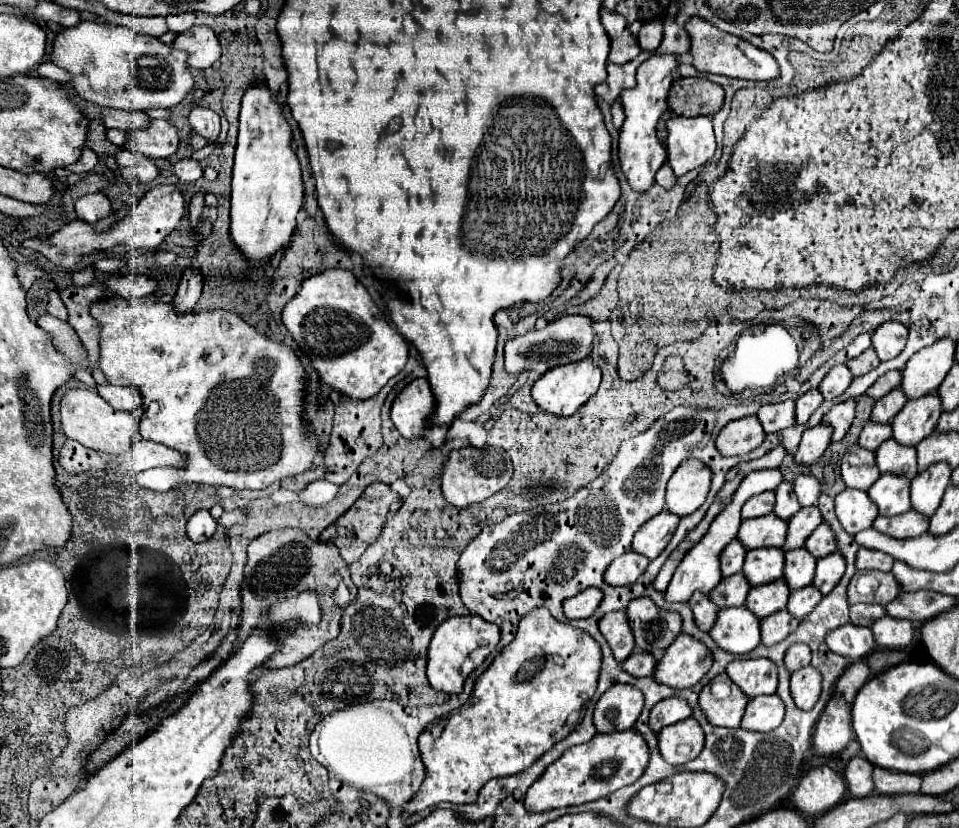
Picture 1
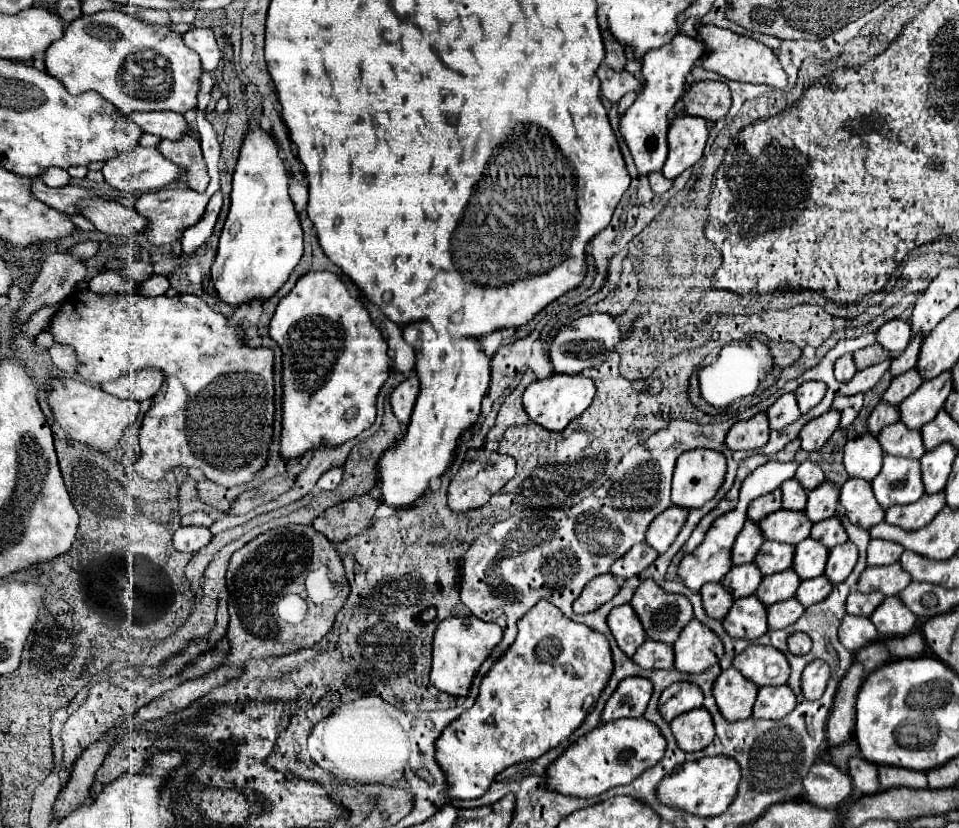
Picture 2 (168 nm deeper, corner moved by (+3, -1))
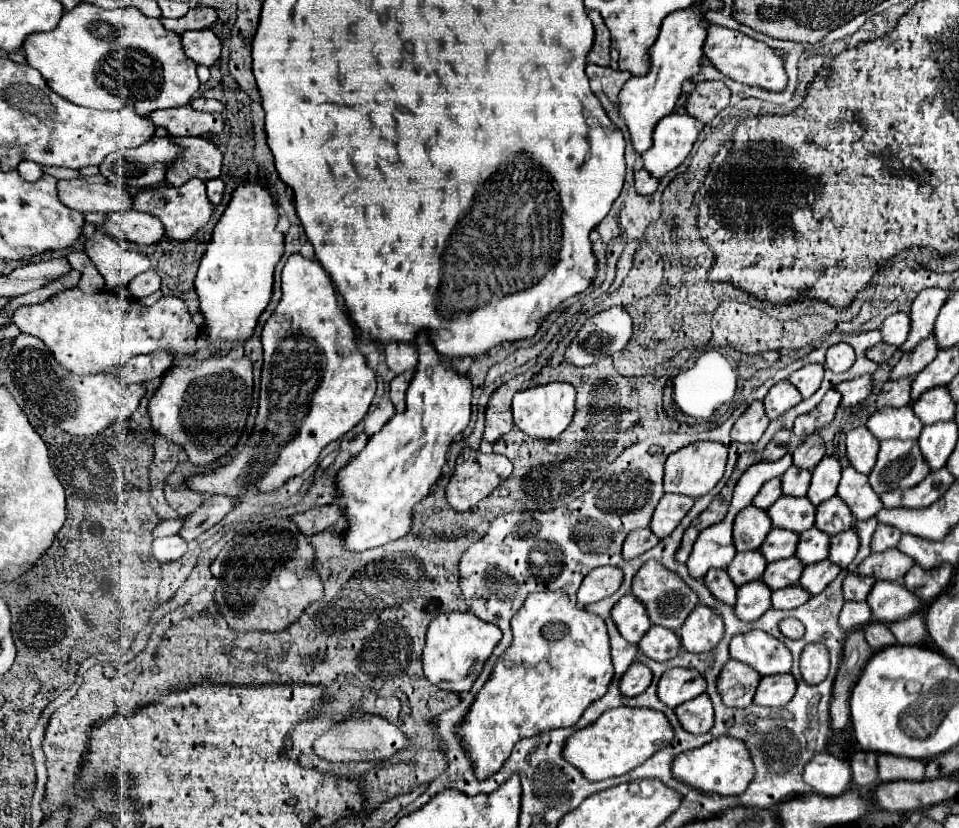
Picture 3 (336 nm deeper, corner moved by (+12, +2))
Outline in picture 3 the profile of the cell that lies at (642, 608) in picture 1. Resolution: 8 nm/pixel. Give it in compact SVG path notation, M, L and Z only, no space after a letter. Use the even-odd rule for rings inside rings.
M648 560L638 570L632 582L632 594L646 604L646 610L654 624L660 624L672 630L678 630L684 624L684 620L688 618L688 614L698 606L698 594L676 572L658 564L658 560Z

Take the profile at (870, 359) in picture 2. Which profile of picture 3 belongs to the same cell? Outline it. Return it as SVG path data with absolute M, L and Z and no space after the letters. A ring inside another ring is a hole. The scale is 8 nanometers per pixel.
M882 342L882 344L878 344L878 346L874 346L874 348L868 350L868 358L874 360L874 362L878 362L878 364L882 364L882 362L886 362L896 350L898 350L896 346L890 346L890 344L884 344L884 342Z

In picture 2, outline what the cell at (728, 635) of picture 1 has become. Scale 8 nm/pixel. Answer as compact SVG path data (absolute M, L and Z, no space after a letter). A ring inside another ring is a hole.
M755 595L737 599L725 615L723 627L733 639L759 639L767 631L767 609Z

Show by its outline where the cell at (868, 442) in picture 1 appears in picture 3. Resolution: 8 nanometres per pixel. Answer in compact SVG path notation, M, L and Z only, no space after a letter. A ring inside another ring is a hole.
M904 376L902 380L888 380L882 388L882 392L878 394L878 408L900 408L900 406L908 406L912 402L910 398L910 384L912 378Z

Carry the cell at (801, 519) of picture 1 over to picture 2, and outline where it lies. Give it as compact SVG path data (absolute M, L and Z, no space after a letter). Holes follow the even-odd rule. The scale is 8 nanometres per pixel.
M829 481L819 485L809 493L805 507L807 519L811 519L811 523L817 523L827 517L833 517L837 511L837 501L839 501L839 489L835 489Z

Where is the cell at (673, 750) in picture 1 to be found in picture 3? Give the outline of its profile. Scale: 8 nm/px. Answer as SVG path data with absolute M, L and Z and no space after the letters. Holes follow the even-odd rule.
M706 692L702 696L696 696L694 700L688 700L686 704L680 704L676 708L676 714L682 728L690 734L704 734L714 724L714 708Z

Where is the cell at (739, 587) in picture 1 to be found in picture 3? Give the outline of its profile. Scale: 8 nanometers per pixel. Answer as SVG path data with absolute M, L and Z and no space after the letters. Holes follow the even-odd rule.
M746 550L746 552L736 554L736 558L728 566L728 572L730 572L732 582L736 586L742 586L750 580L758 580L762 572L766 570L766 564L768 562L760 550Z

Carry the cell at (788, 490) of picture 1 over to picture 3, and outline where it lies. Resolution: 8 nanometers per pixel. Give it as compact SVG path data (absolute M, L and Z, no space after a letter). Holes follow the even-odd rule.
M790 466L784 476L782 476L782 490L788 496L806 496L808 486L810 486L812 470L804 470L798 466Z

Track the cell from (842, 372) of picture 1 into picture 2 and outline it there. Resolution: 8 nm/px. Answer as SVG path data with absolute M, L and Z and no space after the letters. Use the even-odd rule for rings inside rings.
M843 355L837 359L835 363L835 379L839 379L841 383L847 383L853 379L855 375L855 363L853 363L853 357L851 355Z

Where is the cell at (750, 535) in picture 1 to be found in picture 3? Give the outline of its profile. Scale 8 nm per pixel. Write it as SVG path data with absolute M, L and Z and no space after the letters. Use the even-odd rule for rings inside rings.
M780 496L768 510L772 518L774 528L786 528L794 532L804 532L814 526L814 514L816 506L804 496L804 498L794 498L794 496Z

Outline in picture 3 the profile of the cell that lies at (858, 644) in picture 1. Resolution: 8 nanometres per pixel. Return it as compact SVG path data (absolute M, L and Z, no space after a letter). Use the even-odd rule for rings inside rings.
M846 602L840 612L840 626L848 632L868 624L872 618L868 602Z

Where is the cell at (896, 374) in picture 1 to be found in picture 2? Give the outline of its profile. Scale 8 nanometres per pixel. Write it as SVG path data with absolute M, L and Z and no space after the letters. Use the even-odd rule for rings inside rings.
M917 337L917 339L911 339L909 347L907 347L899 357L895 357L895 359L891 361L891 369L889 369L889 373L891 373L893 379L899 377L899 375L903 375L903 371L909 371L909 369L915 367L919 349L921 349L921 339L919 339L919 337Z

